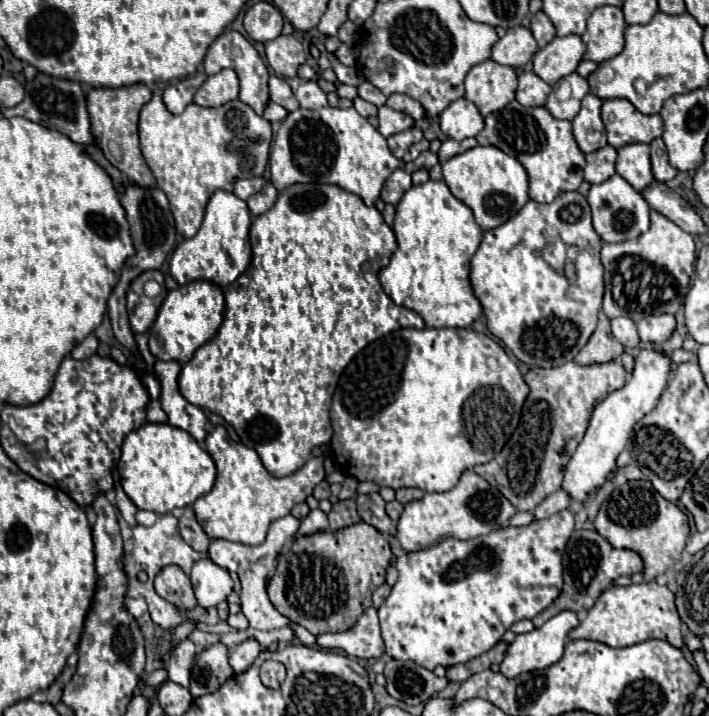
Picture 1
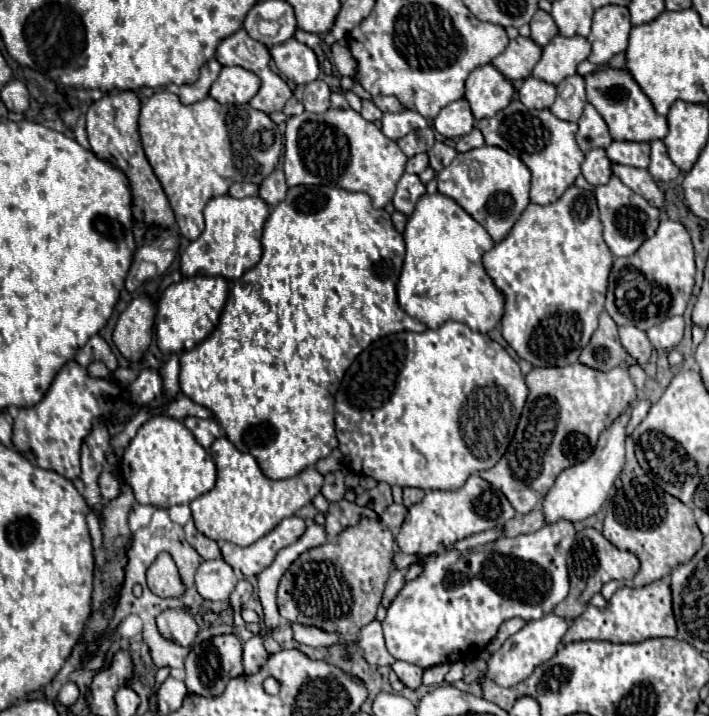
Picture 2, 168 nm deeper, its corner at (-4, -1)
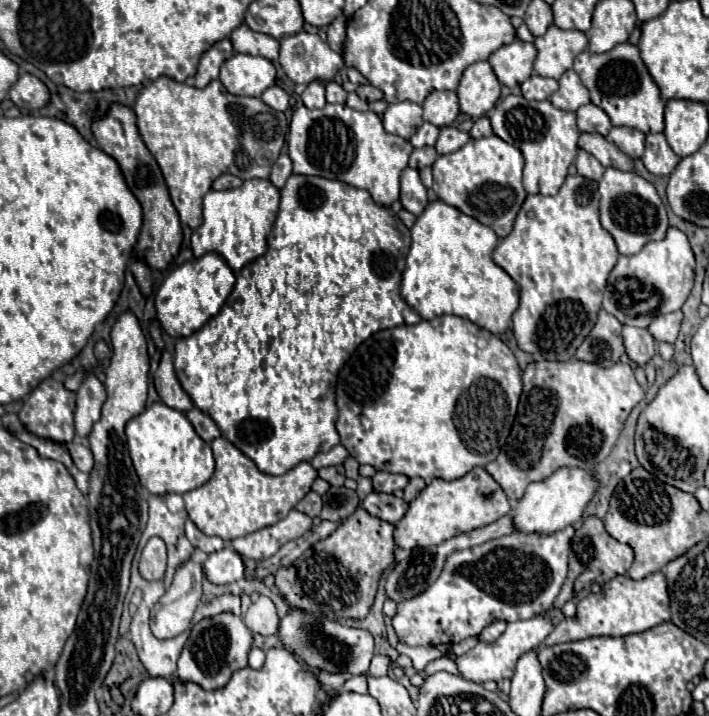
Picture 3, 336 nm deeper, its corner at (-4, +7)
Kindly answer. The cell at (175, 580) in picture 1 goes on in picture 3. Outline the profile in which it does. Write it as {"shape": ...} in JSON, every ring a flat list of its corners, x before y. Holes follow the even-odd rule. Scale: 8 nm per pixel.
{"shape":[[150,538,142,558,140,558,140,574,146,580,162,580,166,572,166,560,168,554,164,550,164,540,162,538]]}

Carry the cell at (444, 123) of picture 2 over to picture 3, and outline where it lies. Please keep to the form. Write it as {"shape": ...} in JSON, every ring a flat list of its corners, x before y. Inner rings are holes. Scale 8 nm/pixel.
{"shape":[[432,92,424,106,424,120,428,120,430,124,442,128,442,126,450,126,456,122,456,118,460,116,460,104,458,104,458,94,456,92]]}

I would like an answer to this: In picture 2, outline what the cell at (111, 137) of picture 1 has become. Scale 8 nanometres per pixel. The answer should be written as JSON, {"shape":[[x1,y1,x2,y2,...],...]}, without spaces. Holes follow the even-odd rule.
{"shape":[[116,92,116,94,102,96,100,100,92,102,86,112,88,140,92,142,92,152,98,158,110,162,112,166,120,168,126,174,132,188,134,218,138,222,144,222,146,226,172,228,176,224,174,212,142,150,142,142,138,134,138,116,140,116,140,98,134,92]]}

